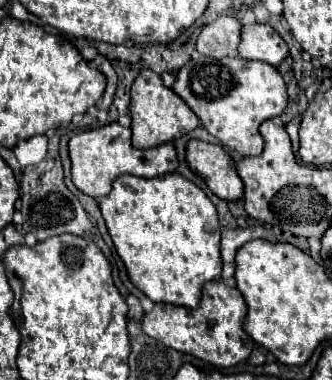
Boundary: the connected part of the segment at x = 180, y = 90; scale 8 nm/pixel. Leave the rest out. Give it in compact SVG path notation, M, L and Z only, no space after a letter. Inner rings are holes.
M195 52L179 70L173 90L191 106L209 134L241 156L259 156L263 152L263 136L259 132L261 122L281 116L289 104L287 84L277 68L267 62L245 60L241 56L215 60Z

